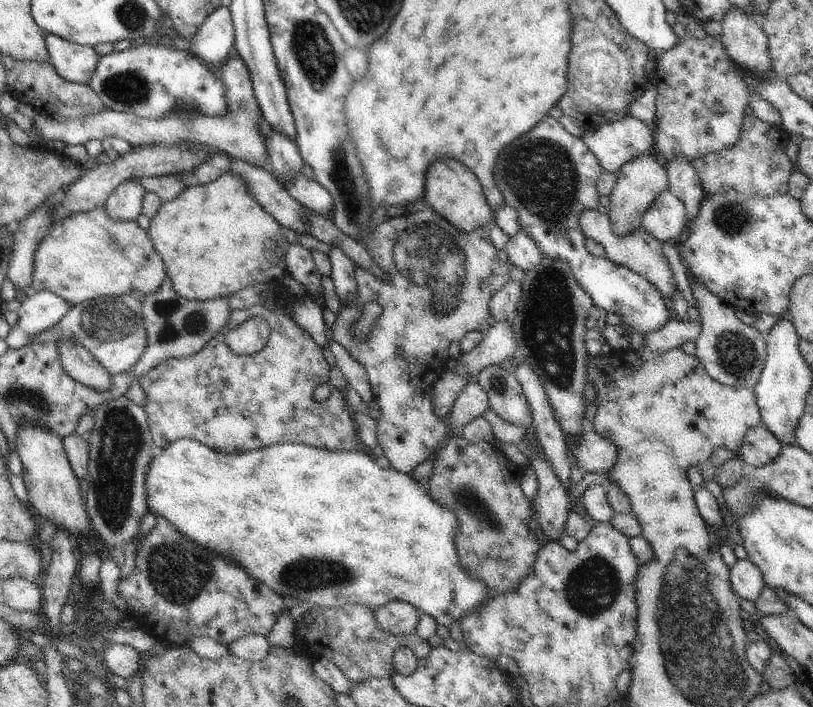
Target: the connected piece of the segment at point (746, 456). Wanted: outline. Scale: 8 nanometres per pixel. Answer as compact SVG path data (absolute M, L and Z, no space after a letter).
M763 425L746 433L744 442L738 450L748 468L763 467L776 460L781 453L781 442Z

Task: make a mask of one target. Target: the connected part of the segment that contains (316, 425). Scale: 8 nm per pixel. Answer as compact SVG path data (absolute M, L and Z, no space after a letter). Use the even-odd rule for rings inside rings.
M260 303L249 309L236 309L231 312L224 328L200 352L191 357L167 358L139 378L146 394L143 409L147 414L154 447L160 451L175 440L194 439L212 450L232 455L265 449L278 443L302 443L329 451L357 450L360 447L352 412L339 389L331 389L326 401L314 399L314 390L328 382L330 368L321 346L282 309L275 311ZM257 316L265 318L270 325L266 346L256 354L234 354L226 344L226 335L249 318Z

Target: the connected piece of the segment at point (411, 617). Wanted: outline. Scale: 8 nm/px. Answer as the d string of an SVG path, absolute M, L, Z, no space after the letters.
M392 601L374 610L377 623L382 630L393 635L416 633L420 622L420 611L404 601Z

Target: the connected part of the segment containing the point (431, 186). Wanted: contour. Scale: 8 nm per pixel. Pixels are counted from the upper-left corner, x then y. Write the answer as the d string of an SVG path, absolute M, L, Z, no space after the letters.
M434 160L426 172L426 194L420 205L430 206L436 214L444 217L453 227L463 233L471 233L474 229L494 223L495 214L484 196L478 177L458 160Z

